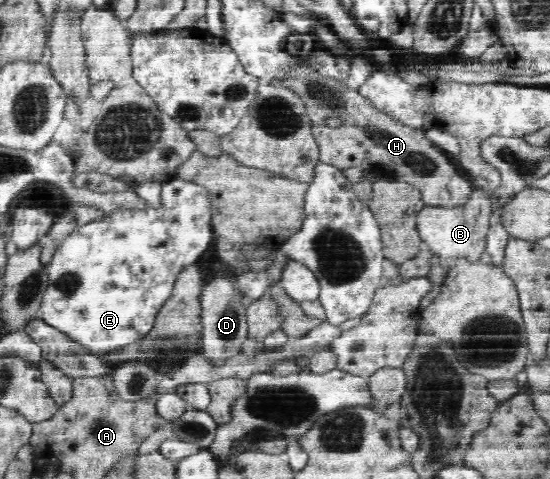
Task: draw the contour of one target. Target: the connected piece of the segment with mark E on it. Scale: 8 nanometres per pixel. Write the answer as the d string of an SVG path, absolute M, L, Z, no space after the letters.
M174 176L170 180L162 183L160 197L160 207L151 207L146 202L143 202L140 206L116 206L111 213L105 214L103 218L81 225L81 227L75 229L71 235L68 235L61 242L52 260L47 265L49 285L47 285L47 289L45 289L42 295L40 305L42 318L49 325L60 329L72 340L83 344L90 352L94 352L96 355L107 357L107 351L114 351L115 349L126 347L129 343L139 341L143 336L147 335L149 330L154 326L154 321L158 316L159 310L166 304L166 301L170 299L171 294L174 292L179 274L185 268L189 268L190 265L196 264L201 259L205 259L201 257L205 255L205 251L209 251L208 247L213 245L213 239L216 238L212 218L214 215L214 200L207 186Z

